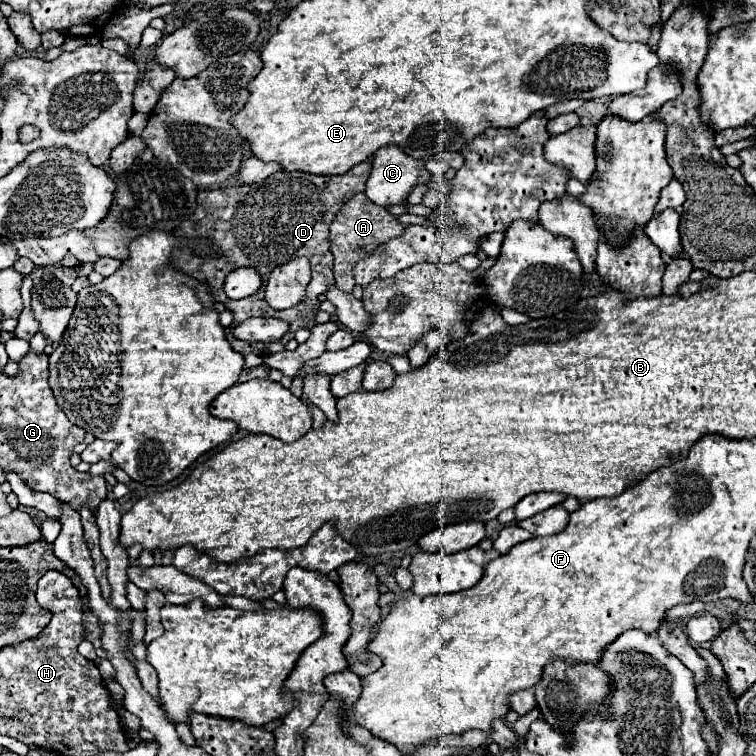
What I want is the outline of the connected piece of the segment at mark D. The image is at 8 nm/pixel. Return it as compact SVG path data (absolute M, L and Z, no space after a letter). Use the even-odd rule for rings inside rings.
M358 163L352 171L344 175L312 175L304 171L278 171L264 179L258 185L232 185L212 191L198 191L196 197L196 211L178 227L178 235L184 237L206 237L216 243L222 251L222 257L200 257L190 253L190 249L180 249L172 255L172 263L192 275L210 283L214 289L214 299L222 301L230 311L234 311L234 322L226 328L228 337L233 327L243 322L248 317L276 317L290 325L290 331L276 343L270 343L268 351L260 353L276 353L284 351L286 343L294 337L300 327L312 327L314 315L318 311L318 295L332 283L332 251L330 251L330 223L342 209L346 199L352 199L358 191L364 191L364 183L370 175L370 163ZM296 257L308 257L312 263L312 281L304 299L284 311L272 309L264 299L264 289L268 283L268 273L262 273L262 287L258 293L246 299L228 299L224 293L224 279L236 267L254 267L254 265L278 265L282 261L292 261ZM330 263L330 265L322 265Z

